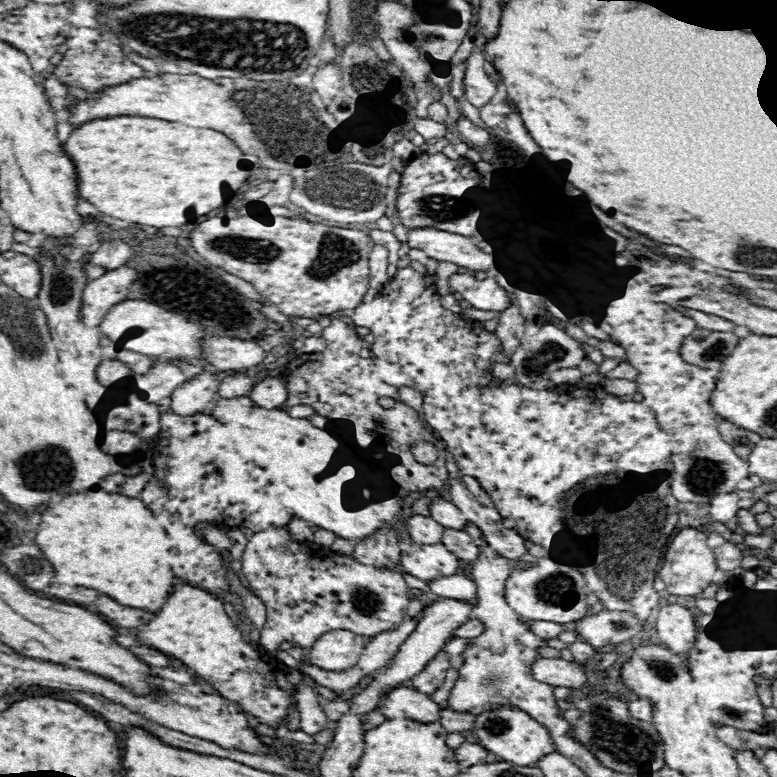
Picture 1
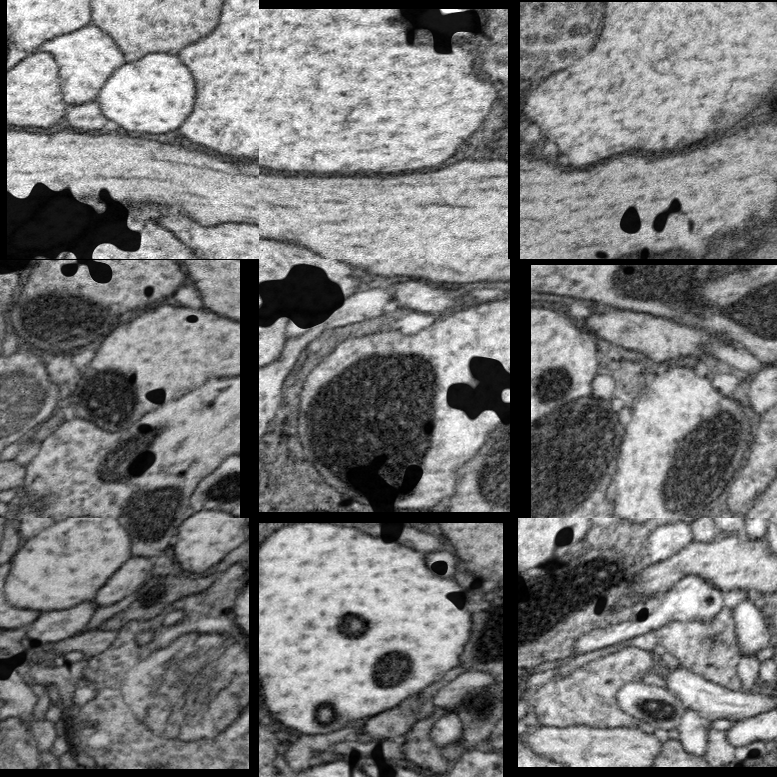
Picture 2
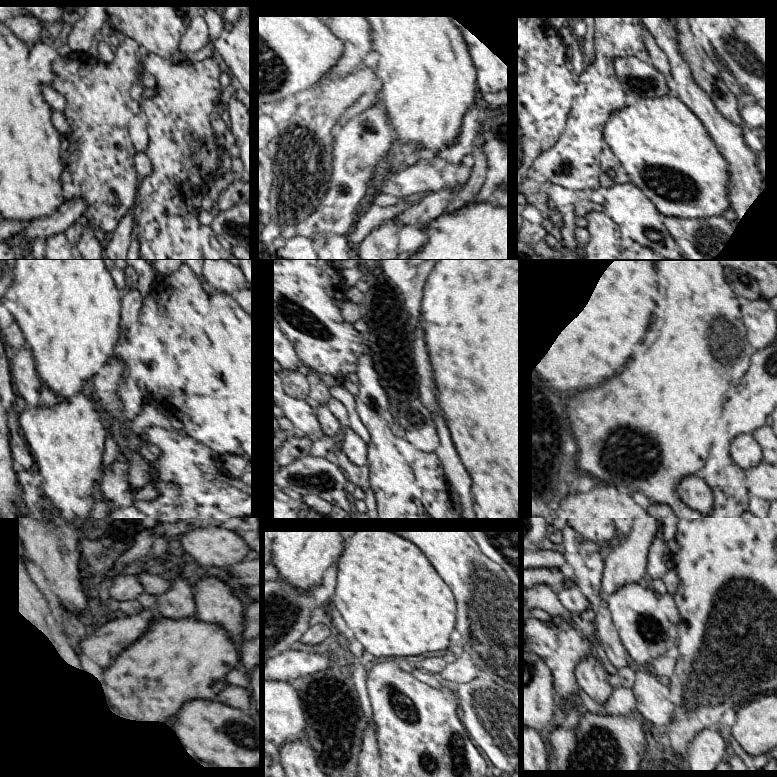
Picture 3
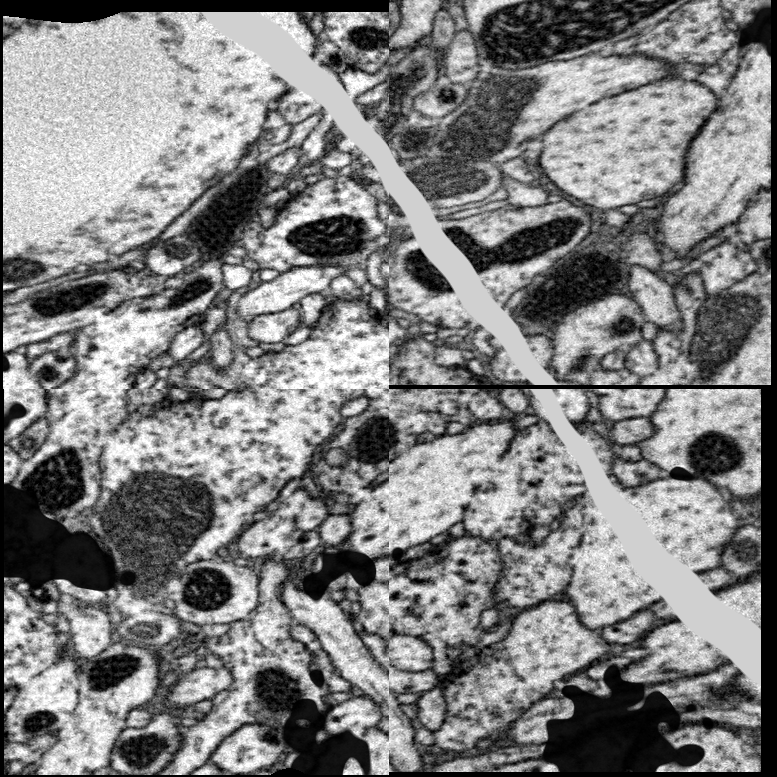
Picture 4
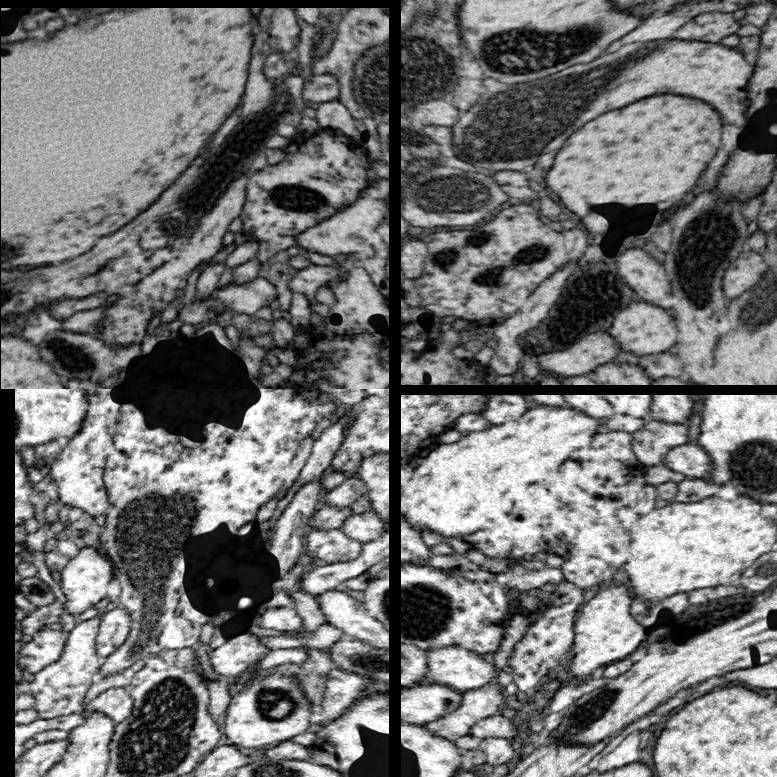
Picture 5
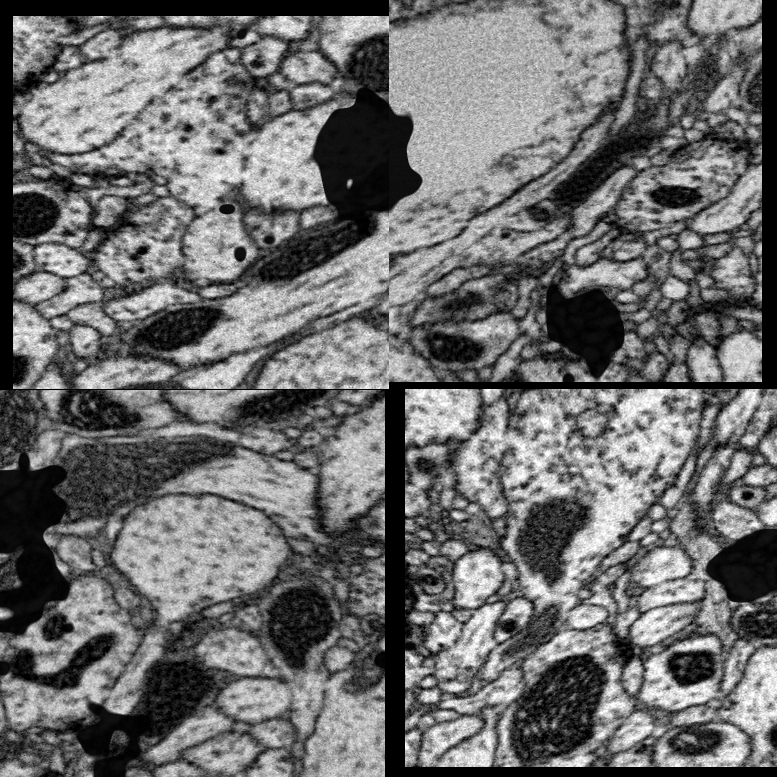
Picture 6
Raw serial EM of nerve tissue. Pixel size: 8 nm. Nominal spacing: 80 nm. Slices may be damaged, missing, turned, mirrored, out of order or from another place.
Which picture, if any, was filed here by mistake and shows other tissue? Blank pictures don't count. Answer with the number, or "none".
2

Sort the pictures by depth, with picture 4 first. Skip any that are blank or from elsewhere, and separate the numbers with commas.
4, 1, 3, 5, 6

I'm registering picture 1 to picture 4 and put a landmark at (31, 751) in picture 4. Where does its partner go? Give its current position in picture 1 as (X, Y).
(743, 747)

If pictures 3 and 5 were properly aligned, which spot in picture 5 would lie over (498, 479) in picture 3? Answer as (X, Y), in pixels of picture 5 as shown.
(75, 226)

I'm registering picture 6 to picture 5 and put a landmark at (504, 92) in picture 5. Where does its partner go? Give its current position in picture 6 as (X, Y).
(79, 448)

